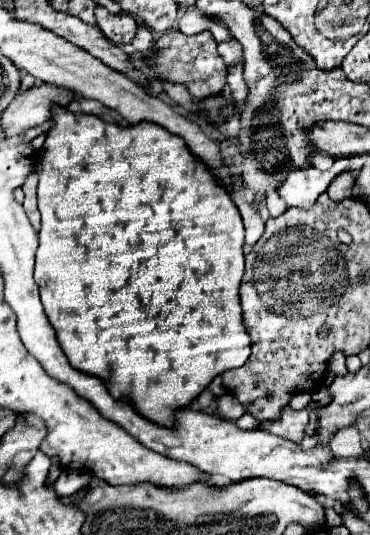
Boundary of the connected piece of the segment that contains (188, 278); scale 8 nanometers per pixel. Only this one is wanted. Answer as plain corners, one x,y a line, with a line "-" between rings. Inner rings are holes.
54,106
52,120
54,126
48,132
44,152
36,166
36,172
40,176
38,208
42,214
42,228
34,280
40,286
40,298
46,316
56,330
60,348
76,370
102,378
116,400
130,402
134,410
138,410
144,418
150,418
152,422
158,422
162,426
174,426
176,410
190,406
192,400
196,400
218,374
230,368
244,366
250,356
252,342
242,320
242,306
238,296
238,288
244,276
244,226
240,212
230,200
228,192
218,186
210,170
206,170
206,166
202,166
202,162
190,154
184,140
170,134
162,126
140,122
136,126
120,128
118,124
106,124
104,120
88,114
76,118
72,112
60,106

